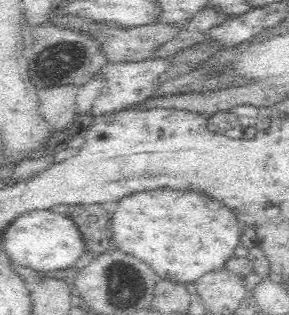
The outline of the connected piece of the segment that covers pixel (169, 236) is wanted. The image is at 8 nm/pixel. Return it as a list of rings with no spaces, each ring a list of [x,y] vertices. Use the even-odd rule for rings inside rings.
[[[152,188],[144,192],[136,192],[132,196],[124,196],[118,202],[118,210],[112,218],[110,238],[113,246],[118,242],[120,248],[154,268],[160,276],[178,278],[182,282],[196,280],[202,274],[208,274],[234,257],[234,250],[240,243],[240,226],[238,218],[224,202],[212,198],[200,190],[176,190],[176,188]]]

